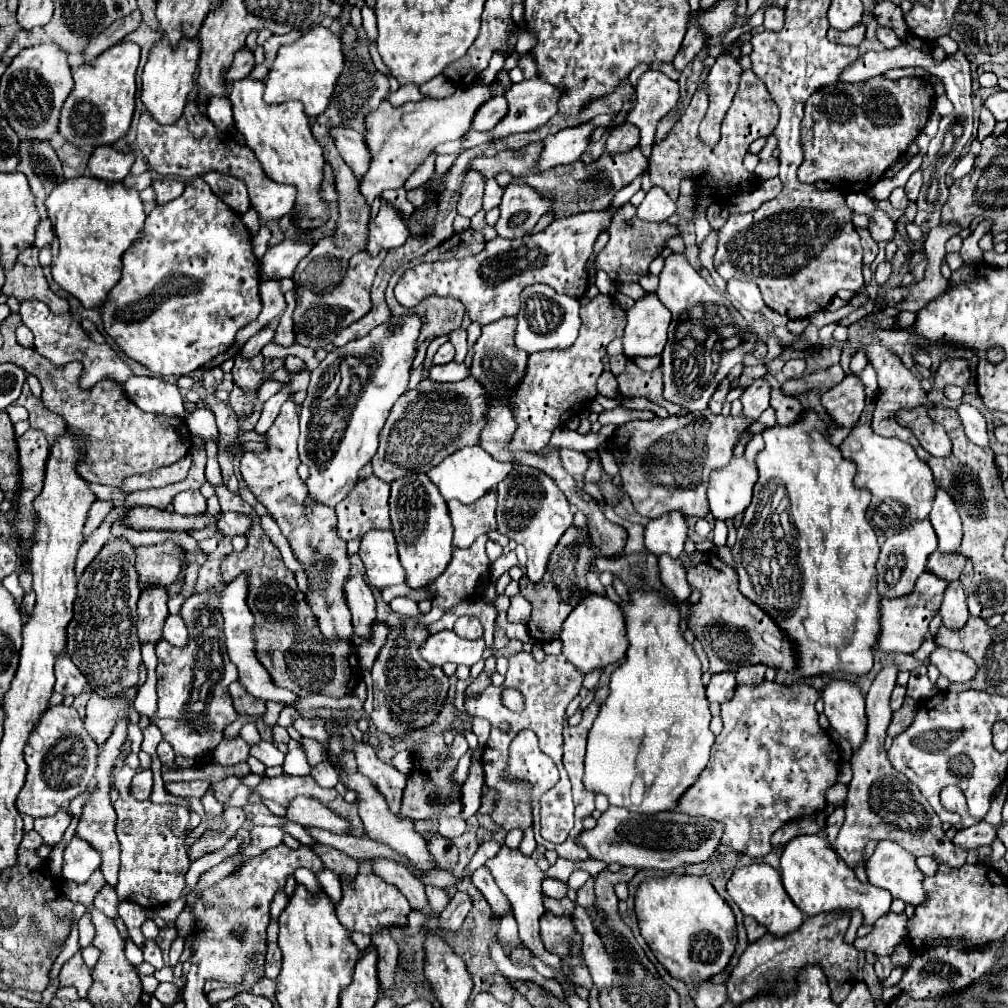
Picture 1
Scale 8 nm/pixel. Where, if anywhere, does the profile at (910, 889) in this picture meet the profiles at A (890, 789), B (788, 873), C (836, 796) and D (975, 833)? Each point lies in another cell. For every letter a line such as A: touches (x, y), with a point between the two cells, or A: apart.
A: touches (899, 845)
B: touches (881, 887)
C: apart
D: apart

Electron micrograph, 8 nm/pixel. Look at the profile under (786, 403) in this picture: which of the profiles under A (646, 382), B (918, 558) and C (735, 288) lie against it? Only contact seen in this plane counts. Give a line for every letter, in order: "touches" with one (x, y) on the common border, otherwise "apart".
A: apart
B: apart
C: apart

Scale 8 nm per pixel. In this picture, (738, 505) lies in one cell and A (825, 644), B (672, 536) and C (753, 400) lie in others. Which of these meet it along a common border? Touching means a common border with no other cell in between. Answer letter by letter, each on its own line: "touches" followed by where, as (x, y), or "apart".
A: touches (753, 487)
B: apart
C: apart

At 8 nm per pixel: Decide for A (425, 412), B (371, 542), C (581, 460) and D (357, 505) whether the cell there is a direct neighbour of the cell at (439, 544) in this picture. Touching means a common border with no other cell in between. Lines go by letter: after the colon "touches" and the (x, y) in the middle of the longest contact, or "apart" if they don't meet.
A: touches (418, 472)
B: touches (398, 554)
C: apart
D: touches (389, 507)

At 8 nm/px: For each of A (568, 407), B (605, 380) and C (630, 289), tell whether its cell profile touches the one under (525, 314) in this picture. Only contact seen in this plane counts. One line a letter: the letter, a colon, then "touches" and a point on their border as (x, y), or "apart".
A: touches (569, 345)
B: apart
C: apart

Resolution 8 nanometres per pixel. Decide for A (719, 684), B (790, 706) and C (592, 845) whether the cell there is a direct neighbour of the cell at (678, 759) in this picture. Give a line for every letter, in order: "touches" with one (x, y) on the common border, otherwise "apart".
A: touches (706, 695)
B: touches (698, 774)
C: touches (640, 812)

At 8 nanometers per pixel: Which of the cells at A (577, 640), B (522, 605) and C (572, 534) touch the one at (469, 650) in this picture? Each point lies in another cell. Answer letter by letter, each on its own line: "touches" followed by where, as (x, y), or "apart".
A: apart
B: apart
C: apart

